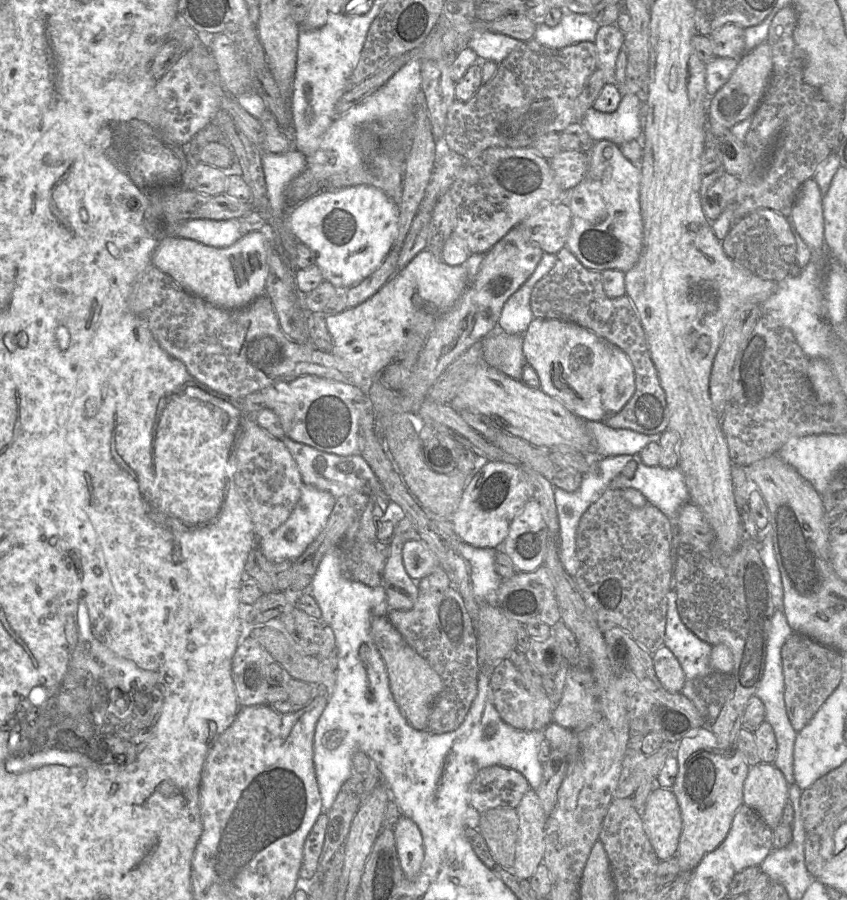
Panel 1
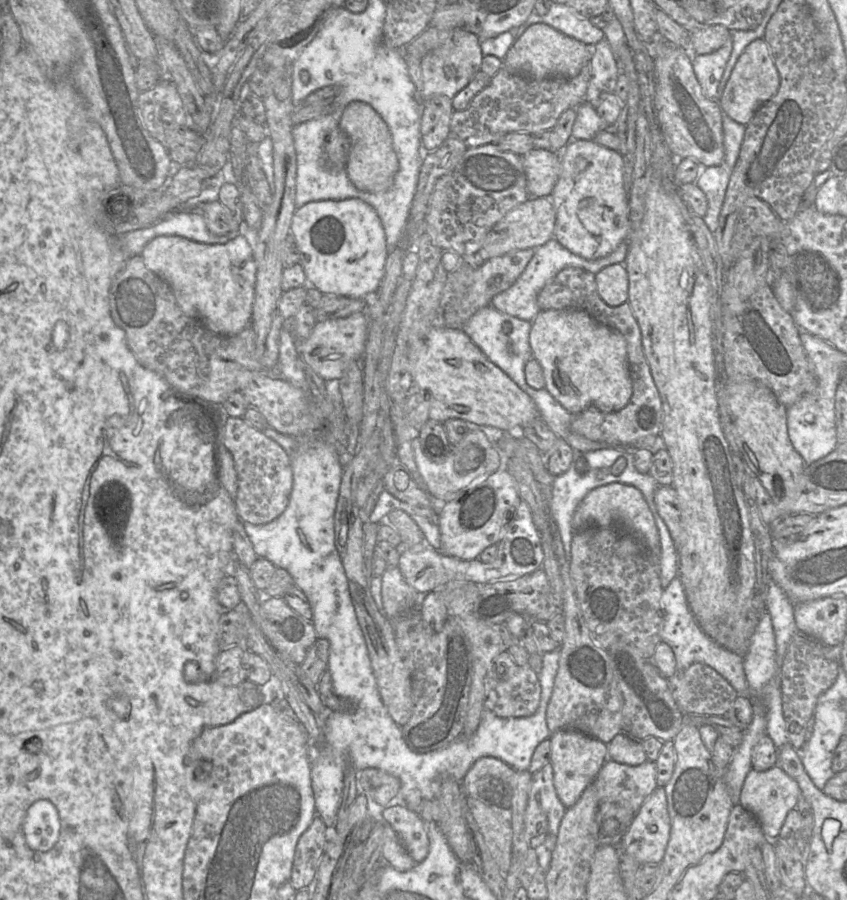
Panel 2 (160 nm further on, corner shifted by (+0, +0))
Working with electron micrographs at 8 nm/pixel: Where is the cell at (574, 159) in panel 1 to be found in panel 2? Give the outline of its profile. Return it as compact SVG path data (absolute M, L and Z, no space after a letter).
M534 148L521 156L530 197L550 197L561 172L559 154Z

